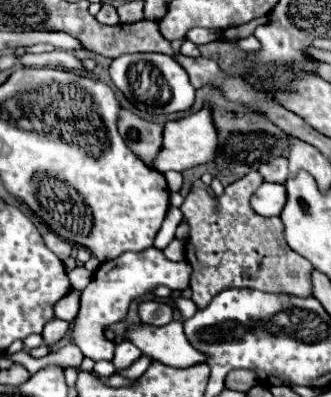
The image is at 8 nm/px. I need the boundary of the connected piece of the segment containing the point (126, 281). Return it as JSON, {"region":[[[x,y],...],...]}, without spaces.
{"region":[[[156,247],[144,249],[140,253],[122,253],[112,261],[104,261],[94,273],[90,285],[80,295],[80,313],[74,325],[74,343],[80,351],[90,359],[112,359],[114,343],[104,337],[104,327],[126,317],[128,305],[142,295],[152,293],[160,285],[171,290],[183,291],[188,287],[192,267],[190,263],[176,263],[164,257],[164,253]]]}

